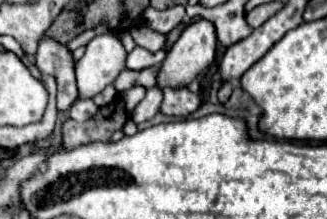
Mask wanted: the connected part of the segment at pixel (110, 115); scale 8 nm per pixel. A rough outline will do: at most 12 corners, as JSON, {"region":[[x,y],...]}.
{"region":[[123,99],[63,123],[63,149],[109,141],[129,119]]}

